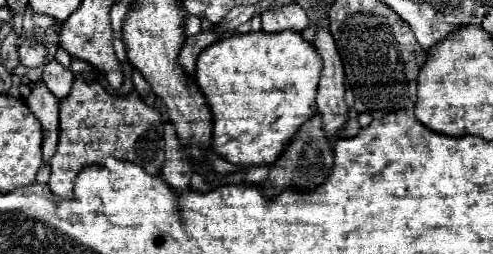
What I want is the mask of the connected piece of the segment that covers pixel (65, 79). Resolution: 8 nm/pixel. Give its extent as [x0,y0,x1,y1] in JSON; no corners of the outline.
[43,61,73,101]

